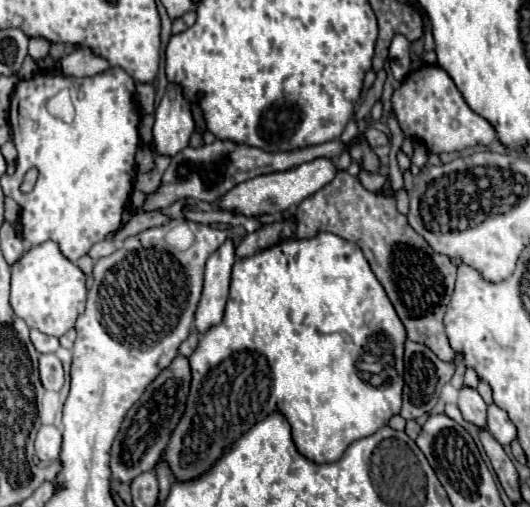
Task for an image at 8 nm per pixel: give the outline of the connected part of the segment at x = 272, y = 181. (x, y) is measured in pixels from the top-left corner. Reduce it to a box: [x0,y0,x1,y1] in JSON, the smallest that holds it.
[214,160,336,216]

